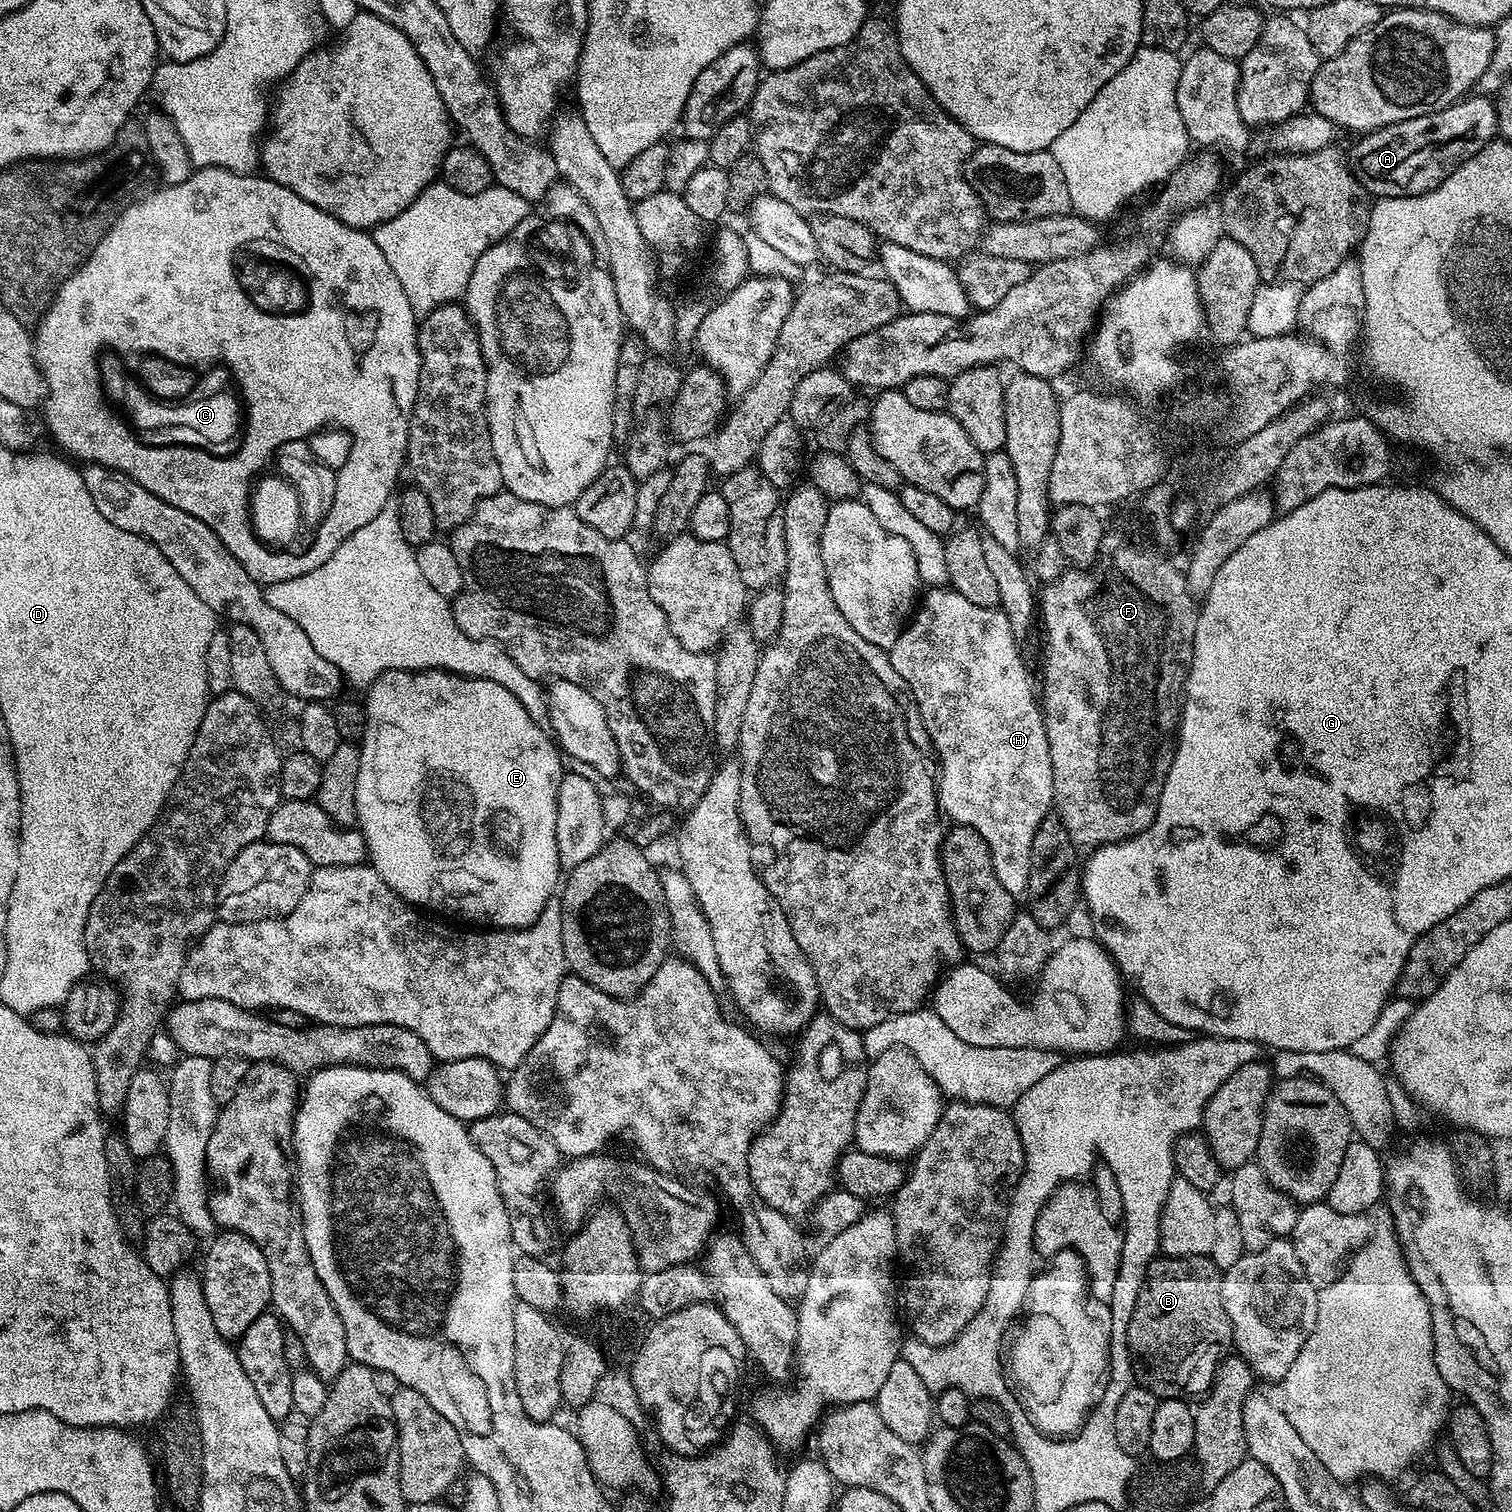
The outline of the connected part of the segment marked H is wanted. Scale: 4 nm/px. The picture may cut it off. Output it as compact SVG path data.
M932 586L927 591L888 657L911 690L923 731L928 731L936 747L938 799L943 815L957 825L973 828L984 839L998 882L1020 898L1025 895L1030 878L1030 848L1035 831L1054 808L1044 714L1037 693L1032 693L1032 680L1016 646L1018 638L1010 630L1010 618L999 607L974 606L951 586Z

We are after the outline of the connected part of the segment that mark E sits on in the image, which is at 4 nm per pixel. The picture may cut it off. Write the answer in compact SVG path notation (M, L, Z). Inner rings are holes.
M429 668L422 672L407 672L396 670L394 672L383 672L373 684L367 685L368 697L362 700L364 705L364 734L359 741L360 769L358 770L358 782L354 790L354 802L356 803L356 824L360 833L366 838L368 847L368 860L370 866L394 890L403 898L407 904L411 904L420 910L427 910L432 914L445 912L448 916L457 916L460 920L469 920L472 926L491 926L492 928L529 928L535 920L540 917L540 911L553 899L552 891L557 891L562 880L562 869L560 866L560 855L558 854L558 838L556 837L556 823L558 822L558 786L562 775L560 768L561 753L557 745L550 739L549 733L544 732L536 725L536 720L524 709L524 704L517 693L506 690L506 686L498 686L493 680L483 680L477 676L457 676L455 672L442 672L439 668Z

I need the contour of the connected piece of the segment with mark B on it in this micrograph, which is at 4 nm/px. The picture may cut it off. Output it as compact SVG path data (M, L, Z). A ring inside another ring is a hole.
M1157 1255L1150 1263L1144 1275L1138 1298L1134 1302L1134 1310L1128 1327L1128 1357L1132 1360L1132 1370L1139 1387L1149 1388L1160 1400L1183 1400L1185 1398L1203 1397L1216 1379L1216 1368L1220 1365L1222 1357L1233 1347L1232 1327L1230 1318L1226 1314L1226 1306L1222 1306L1222 1271L1209 1255L1206 1256L1166 1256Z

